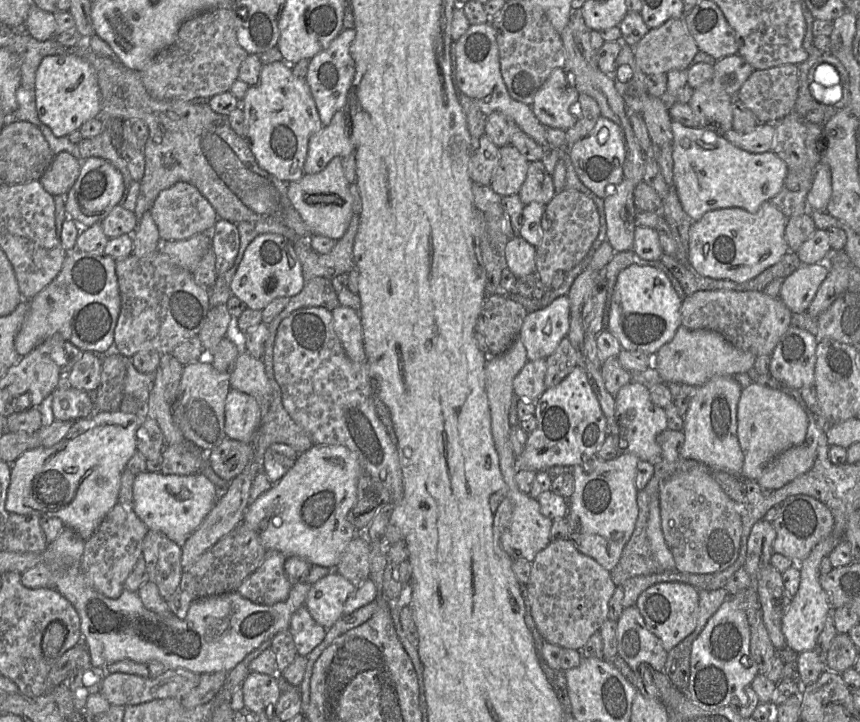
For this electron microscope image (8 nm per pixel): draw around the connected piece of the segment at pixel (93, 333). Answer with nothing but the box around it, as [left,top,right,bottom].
[14,249,121,356]

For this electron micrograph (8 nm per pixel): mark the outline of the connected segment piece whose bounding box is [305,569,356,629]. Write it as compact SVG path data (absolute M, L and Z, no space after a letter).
M331 569L311 585L305 607L316 623L329 629L343 616L344 603L355 589L352 583Z

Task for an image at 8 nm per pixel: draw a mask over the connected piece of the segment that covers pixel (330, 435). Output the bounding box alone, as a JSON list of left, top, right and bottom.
[273,307,403,504]

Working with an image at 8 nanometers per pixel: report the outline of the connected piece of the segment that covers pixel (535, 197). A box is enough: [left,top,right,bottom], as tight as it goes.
[517,162,555,205]

